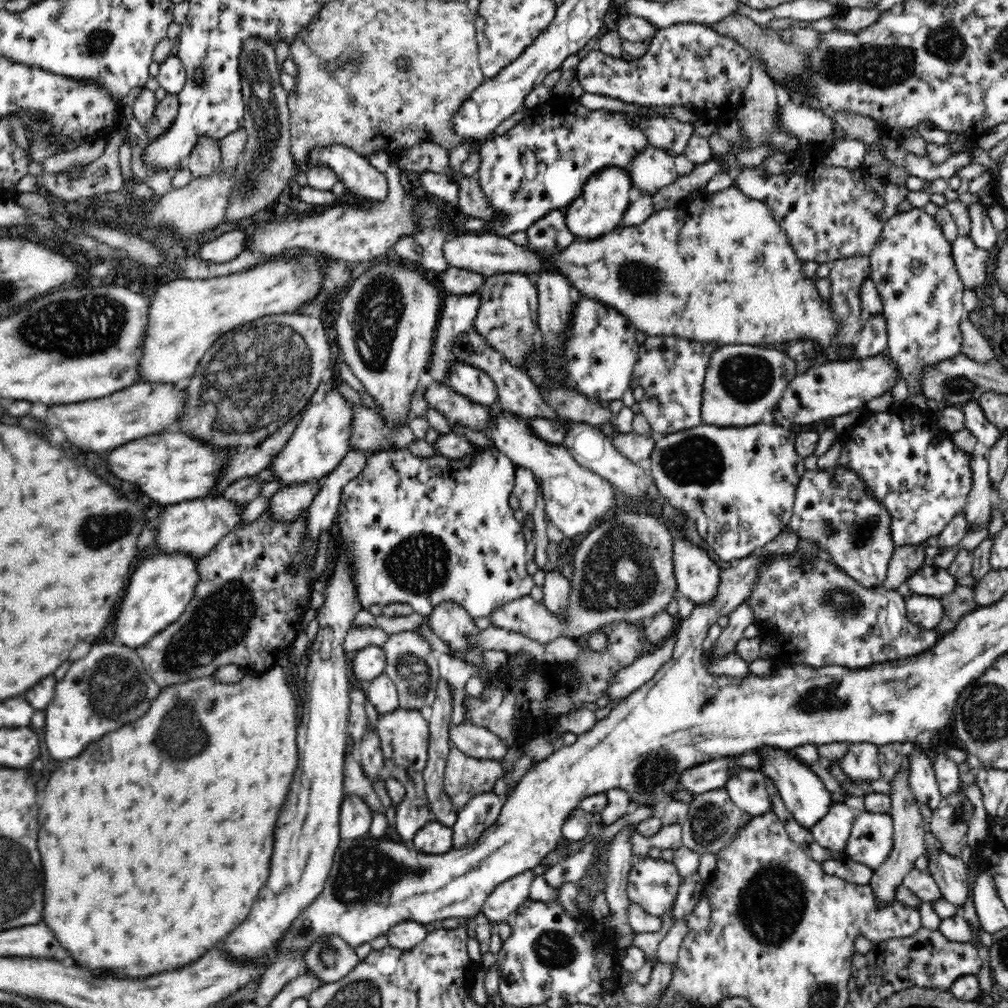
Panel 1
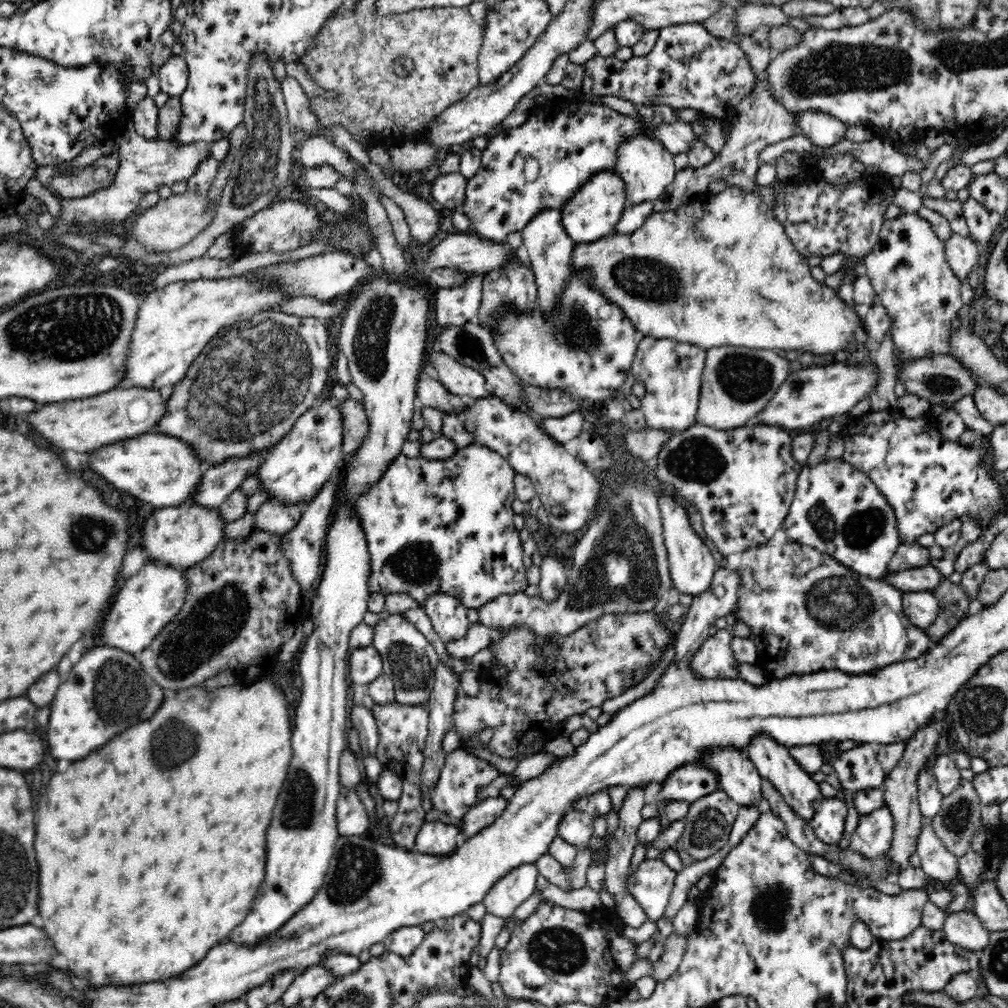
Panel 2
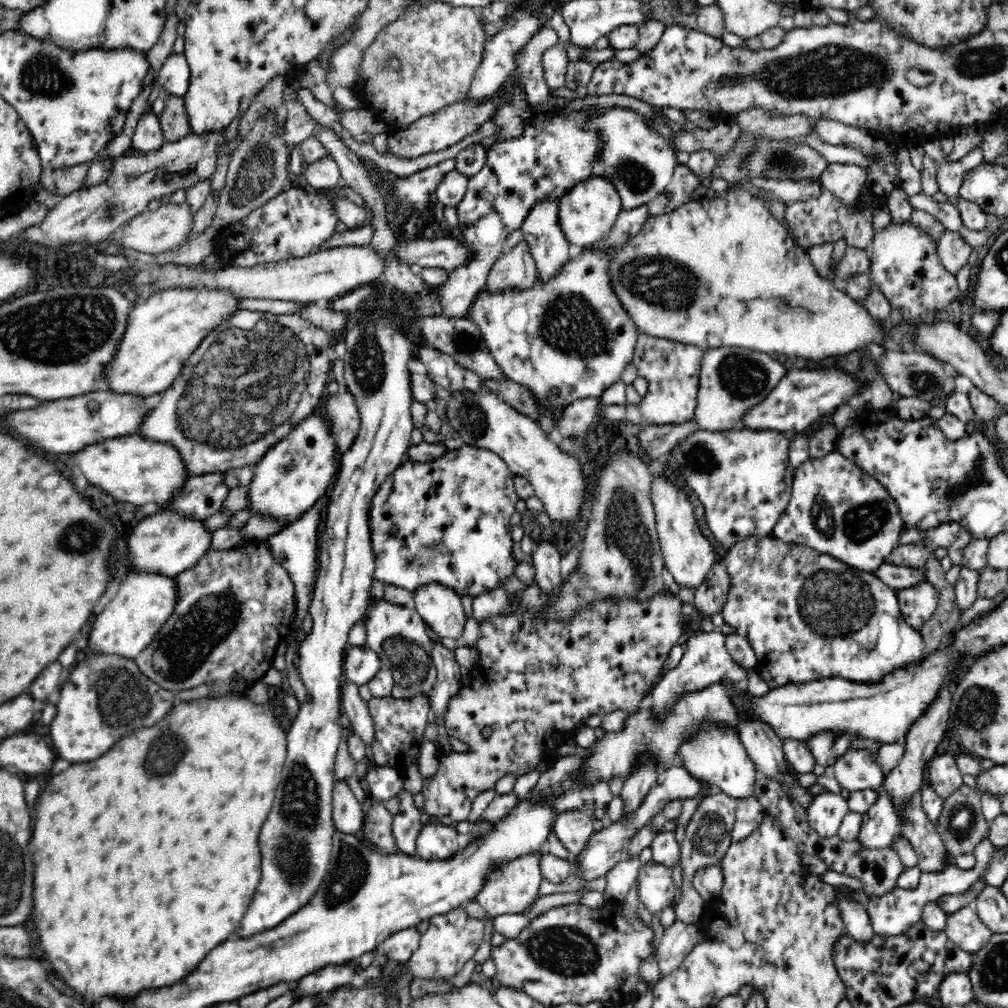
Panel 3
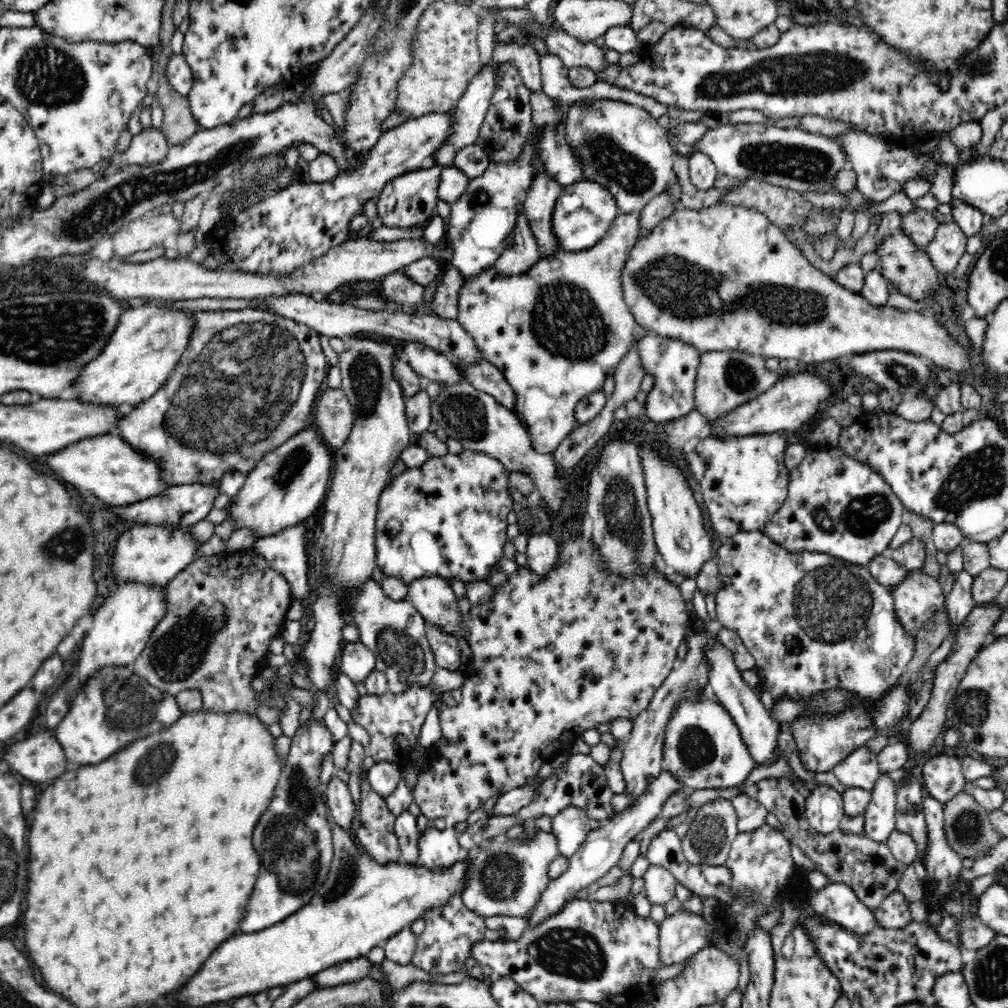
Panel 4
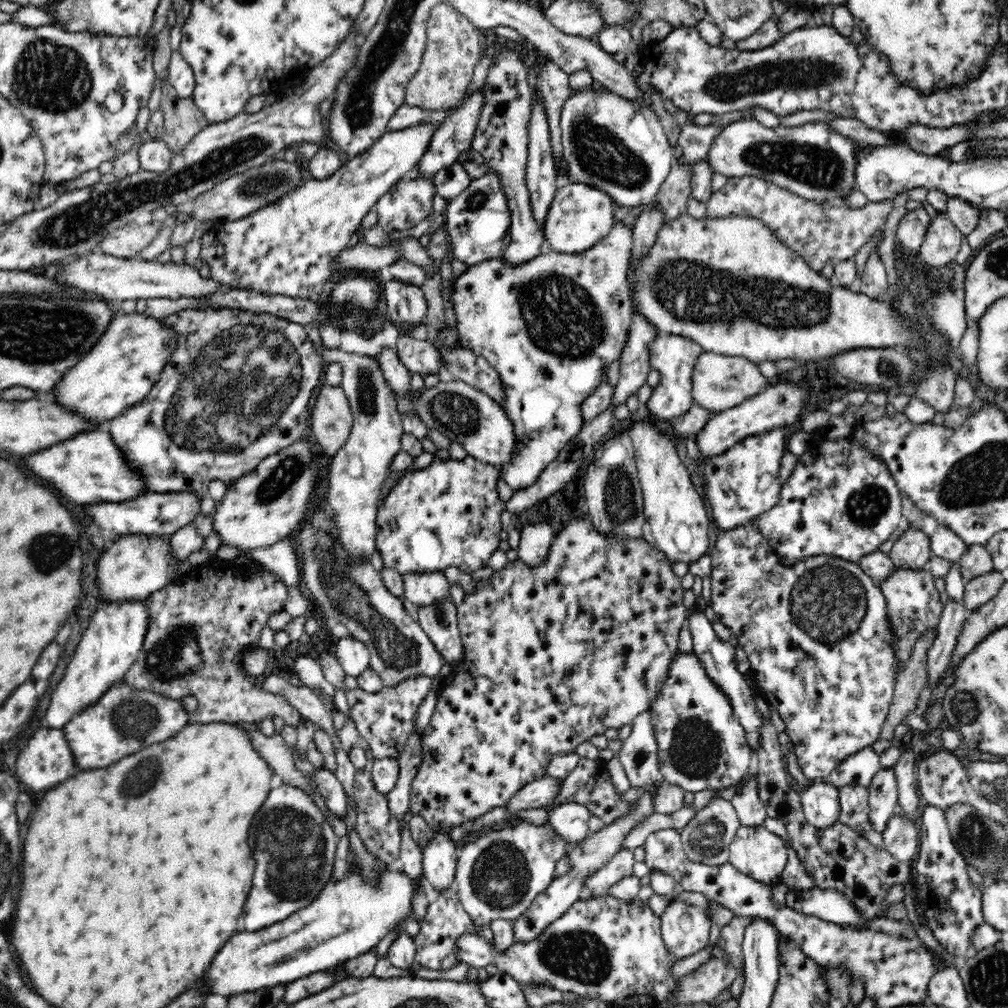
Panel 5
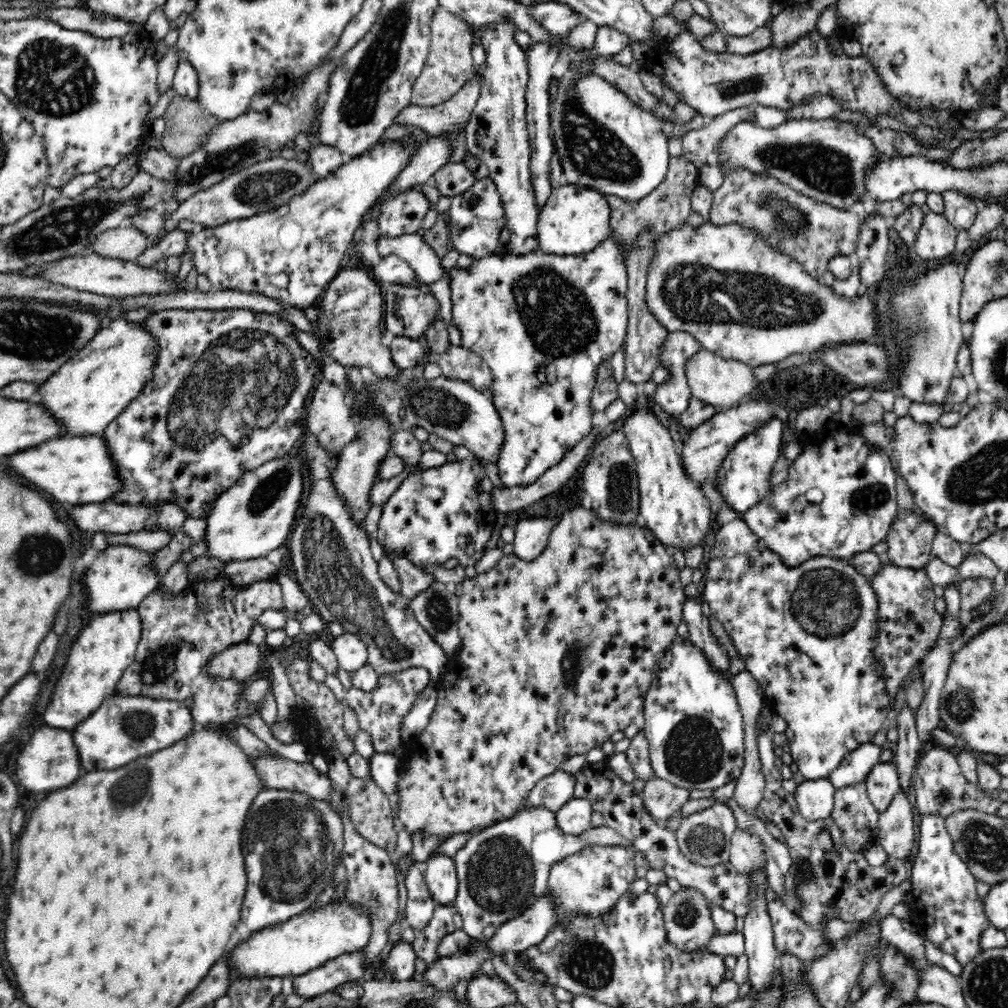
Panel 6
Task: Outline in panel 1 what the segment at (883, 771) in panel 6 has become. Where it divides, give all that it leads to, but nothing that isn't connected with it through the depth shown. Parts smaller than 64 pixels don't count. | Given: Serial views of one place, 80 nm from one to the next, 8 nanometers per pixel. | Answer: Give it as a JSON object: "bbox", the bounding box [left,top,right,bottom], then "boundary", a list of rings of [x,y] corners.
{"bbox":[846,812,894,871],"boundary":[[[885,812],[857,813],[846,844],[846,858],[866,864],[875,871],[886,860],[894,844],[894,827],[890,814]]]}

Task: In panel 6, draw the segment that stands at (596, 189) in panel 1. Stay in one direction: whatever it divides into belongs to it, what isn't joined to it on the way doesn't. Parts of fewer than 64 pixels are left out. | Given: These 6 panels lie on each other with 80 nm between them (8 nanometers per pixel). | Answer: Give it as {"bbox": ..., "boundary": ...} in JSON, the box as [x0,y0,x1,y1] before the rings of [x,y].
{"bbox":[536,184,610,254],"boundary":[[[576,184],[553,188],[550,198],[539,210],[536,232],[538,248],[548,254],[586,254],[610,237],[610,207],[600,191]]]}

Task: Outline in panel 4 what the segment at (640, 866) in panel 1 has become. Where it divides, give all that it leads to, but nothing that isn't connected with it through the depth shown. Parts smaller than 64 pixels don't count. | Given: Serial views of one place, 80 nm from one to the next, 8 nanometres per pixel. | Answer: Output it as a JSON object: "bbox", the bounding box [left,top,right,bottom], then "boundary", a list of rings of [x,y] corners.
{"bbox":[643,865,677,905],"boundary":[[[650,865],[643,878],[648,900],[652,904],[665,905],[674,898],[677,880],[670,871]]]}

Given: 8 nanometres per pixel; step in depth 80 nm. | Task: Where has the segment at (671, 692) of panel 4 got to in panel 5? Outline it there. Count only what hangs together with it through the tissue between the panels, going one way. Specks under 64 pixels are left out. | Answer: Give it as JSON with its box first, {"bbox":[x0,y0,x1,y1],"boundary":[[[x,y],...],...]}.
{"bbox":[618,711,663,788],"boundary":[[[646,711],[633,720],[632,733],[624,740],[618,755],[632,786],[650,788],[663,781],[656,754],[658,747],[650,723],[650,711]]]}

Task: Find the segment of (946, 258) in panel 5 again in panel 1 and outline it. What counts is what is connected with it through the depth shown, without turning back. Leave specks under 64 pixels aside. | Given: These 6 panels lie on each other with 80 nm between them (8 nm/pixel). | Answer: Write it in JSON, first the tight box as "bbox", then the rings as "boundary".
{"bbox":[950,235,989,289],"boundary":[[[958,235],[950,242],[950,253],[965,289],[982,286],[988,276],[989,251],[978,248],[969,235]]]}

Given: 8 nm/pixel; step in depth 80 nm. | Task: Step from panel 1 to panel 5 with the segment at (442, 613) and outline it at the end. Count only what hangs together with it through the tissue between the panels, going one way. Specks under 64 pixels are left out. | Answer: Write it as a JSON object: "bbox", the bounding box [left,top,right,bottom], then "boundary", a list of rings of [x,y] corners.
{"bbox":[401,570,449,604],"boundary":[[[440,570],[401,572],[404,583],[403,596],[416,604],[432,604],[448,594],[449,582]]]}

